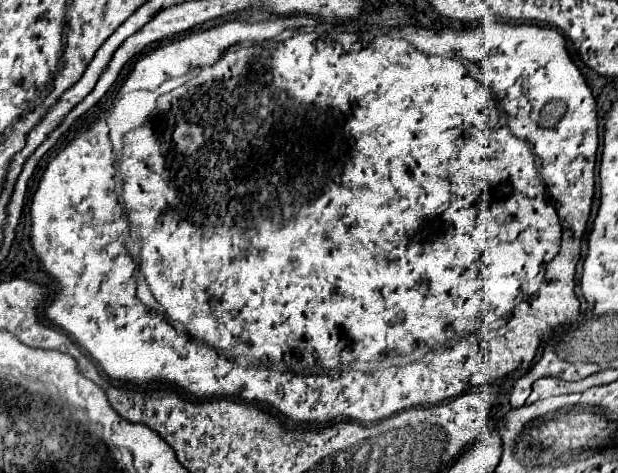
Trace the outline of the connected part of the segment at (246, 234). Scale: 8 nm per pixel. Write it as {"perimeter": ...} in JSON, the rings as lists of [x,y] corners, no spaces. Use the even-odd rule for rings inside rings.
{"perimeter":[[[287,16],[287,18],[277,18],[277,20],[257,22],[257,24],[249,24],[249,22],[239,22],[239,20],[235,20],[235,22],[227,22],[227,24],[213,26],[213,28],[209,28],[209,30],[201,30],[201,32],[187,34],[187,36],[183,36],[183,38],[179,38],[179,40],[173,40],[173,42],[169,42],[169,44],[165,44],[165,46],[159,46],[159,48],[155,48],[153,52],[149,52],[147,56],[143,56],[143,58],[135,64],[129,80],[125,82],[125,86],[121,88],[119,94],[127,94],[127,92],[133,92],[133,90],[153,92],[155,88],[159,88],[159,86],[161,86],[163,82],[167,82],[167,80],[185,78],[185,76],[187,76],[187,80],[185,80],[181,86],[173,88],[173,92],[163,94],[163,96],[157,100],[157,110],[155,110],[155,114],[151,116],[151,120],[149,120],[145,126],[141,126],[141,128],[137,128],[137,130],[133,130],[133,132],[129,132],[129,134],[125,136],[127,142],[125,142],[123,154],[119,156],[119,166],[117,166],[117,156],[113,156],[113,148],[111,148],[111,142],[109,142],[109,137],[111,139],[111,136],[109,136],[109,128],[107,128],[107,124],[105,124],[103,118],[101,118],[99,122],[95,122],[89,130],[81,132],[81,134],[79,134],[63,152],[59,152],[59,154],[51,160],[51,164],[47,166],[47,170],[45,170],[41,182],[39,182],[39,188],[37,188],[35,196],[33,196],[33,204],[31,204],[31,220],[33,220],[31,242],[33,242],[35,254],[39,256],[45,272],[49,272],[49,274],[57,280],[57,290],[55,290],[55,294],[53,294],[53,302],[45,308],[45,316],[47,316],[55,326],[61,326],[67,334],[71,334],[71,336],[79,342],[79,346],[85,348],[85,350],[99,362],[99,366],[103,368],[103,372],[105,372],[107,376],[111,376],[111,378],[115,378],[115,380],[121,380],[121,382],[127,382],[127,384],[135,384],[135,386],[165,380],[163,384],[177,386],[179,390],[185,390],[187,394],[193,394],[193,396],[197,396],[197,398],[231,396],[231,398],[241,398],[241,400],[245,400],[245,402],[263,402],[263,404],[267,404],[267,406],[273,406],[277,412],[283,412],[287,418],[291,418],[291,420],[295,420],[295,422],[327,424],[327,422],[337,422],[337,420],[343,420],[343,418],[351,418],[351,420],[359,420],[359,422],[363,422],[363,424],[371,424],[371,422],[377,422],[377,420],[387,418],[387,416],[391,416],[391,414],[397,414],[397,412],[401,412],[401,410],[405,410],[405,408],[439,404],[439,402],[443,402],[443,400],[449,400],[449,398],[453,398],[453,396],[459,396],[459,394],[467,392],[467,390],[473,388],[473,386],[493,383],[497,378],[503,378],[503,376],[507,376],[509,372],[513,372],[513,370],[517,370],[517,368],[529,368],[529,366],[533,364],[535,356],[537,356],[537,348],[539,348],[543,336],[545,336],[549,330],[553,330],[555,326],[567,324],[567,322],[575,322],[575,320],[579,318],[579,300],[577,300],[577,296],[575,296],[575,266],[577,266],[577,262],[579,262],[579,258],[581,258],[581,237],[586,233],[586,225],[592,208],[593,194],[595,194],[595,160],[597,160],[599,136],[597,136],[597,108],[595,108],[595,98],[593,98],[589,86],[585,84],[585,78],[581,76],[579,68],[577,68],[575,62],[571,60],[569,50],[567,50],[567,46],[565,46],[565,38],[563,38],[557,30],[553,30],[553,28],[527,26],[527,24],[515,26],[515,24],[501,24],[501,22],[487,22],[487,20],[481,22],[475,30],[463,30],[463,32],[457,32],[457,30],[441,30],[441,32],[435,32],[435,30],[421,30],[421,28],[403,28],[403,30],[401,30],[403,38],[407,38],[413,46],[411,46],[407,40],[393,40],[393,38],[389,38],[389,36],[377,36],[377,38],[365,42],[365,40],[359,38],[357,34],[326,31],[327,23],[325,24],[319,20],[315,20],[315,18],[311,18],[311,16]],[[311,26],[315,26],[316,32],[297,34],[302,31],[302,28],[311,28]],[[457,60],[461,60],[463,64],[467,64],[469,70],[471,70],[471,66],[477,66],[477,68],[481,70],[479,78],[481,78],[483,84],[477,82],[473,76],[469,76],[467,68],[465,68],[461,62],[457,62]],[[485,84],[491,88],[491,92],[495,94],[495,98],[497,98],[497,102],[501,104],[503,110],[497,106],[497,102],[493,100],[493,96],[491,96],[491,92],[489,92],[489,88],[487,88]],[[531,148],[533,148],[533,154],[541,160],[541,164],[537,164],[539,172],[537,172],[537,168],[535,168],[535,160],[533,160],[533,156],[531,156]],[[117,168],[119,168],[121,178],[123,178],[123,202],[125,202],[125,212],[123,212],[123,208],[121,208],[121,204],[119,204],[119,200],[117,200],[117,194],[115,194],[115,172],[117,172]],[[129,224],[131,224],[131,236],[139,236],[139,238],[141,238],[139,262],[137,262],[137,258],[133,258],[133,256],[129,254],[129,250],[127,250],[127,246],[125,246],[125,236],[128,235],[126,232],[129,232]],[[139,266],[141,266],[141,274],[145,276],[145,280],[147,280],[149,286],[151,286],[153,296],[155,296],[157,302],[161,304],[165,316],[167,316],[171,322],[181,322],[193,338],[191,338],[187,332],[181,332],[181,334],[177,336],[177,330],[167,322],[167,318],[165,318],[163,314],[157,316],[155,310],[147,308],[147,306],[141,302],[137,295]],[[207,344],[209,344],[211,348],[215,348],[215,350],[231,352],[233,356],[237,357],[231,358],[219,355],[215,350],[211,350]],[[347,364],[355,364],[357,370],[353,370],[353,368],[341,369],[347,368]]]}

